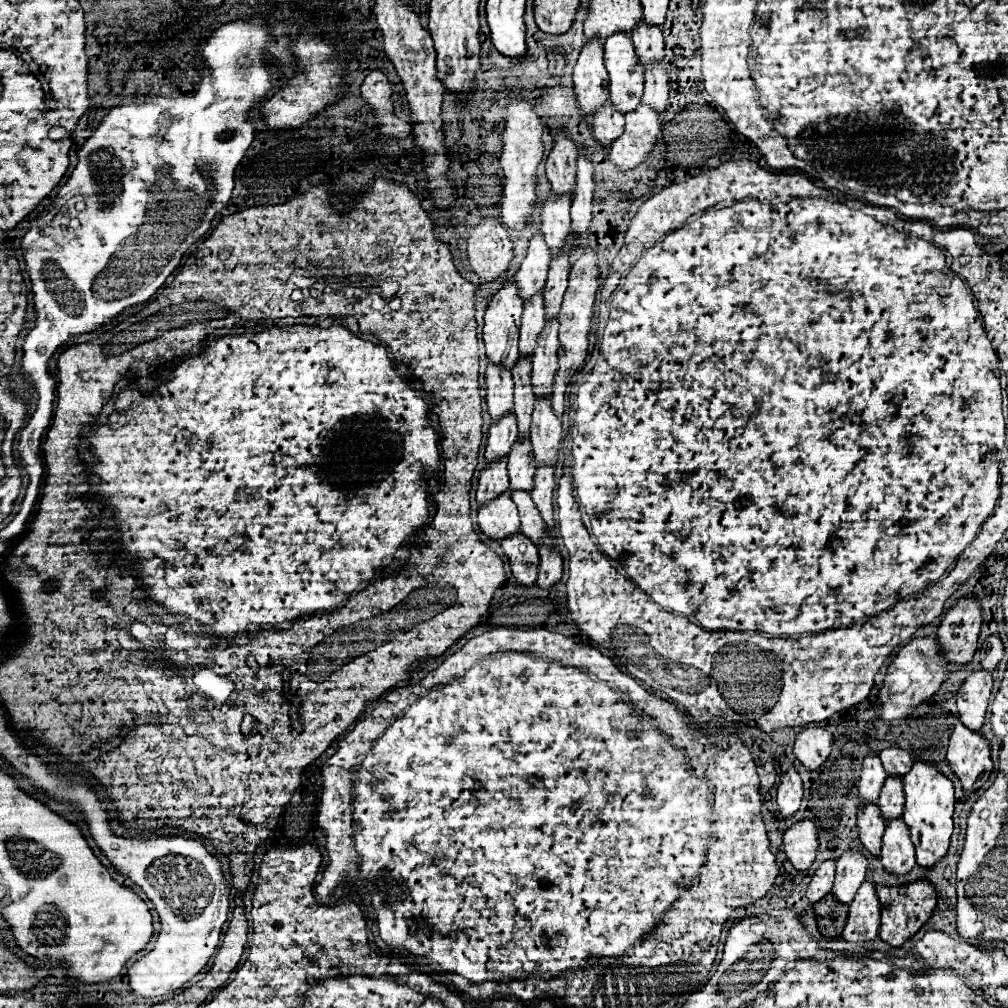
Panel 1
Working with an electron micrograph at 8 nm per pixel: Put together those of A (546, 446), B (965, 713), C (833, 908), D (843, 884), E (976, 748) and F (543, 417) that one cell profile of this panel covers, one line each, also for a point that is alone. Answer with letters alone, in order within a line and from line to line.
A F
B
C
D
E

